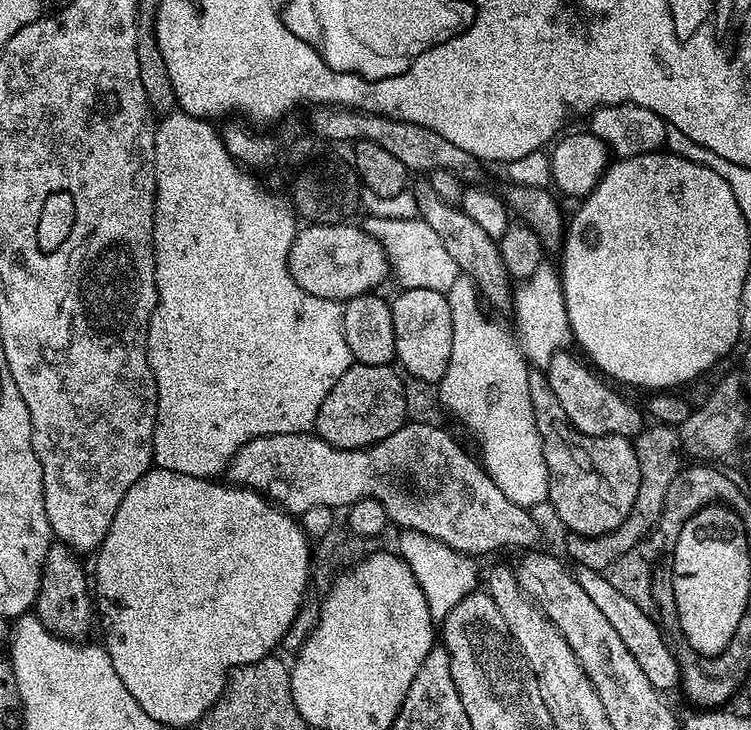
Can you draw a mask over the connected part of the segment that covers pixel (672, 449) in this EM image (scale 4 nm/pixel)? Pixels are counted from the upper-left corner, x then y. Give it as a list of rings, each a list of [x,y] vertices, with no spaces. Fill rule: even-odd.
[[[653,423],[645,427],[639,436],[635,437],[634,447],[636,457],[640,459],[640,485],[638,486],[638,498],[634,498],[634,506],[630,514],[613,532],[606,532],[603,536],[578,536],[569,535],[568,552],[577,561],[581,568],[589,568],[595,572],[604,572],[612,563],[617,562],[623,550],[638,546],[640,540],[645,539],[659,522],[663,514],[663,502],[666,499],[666,490],[670,482],[678,474],[682,467],[682,445],[680,433],[675,427],[667,424]]]

